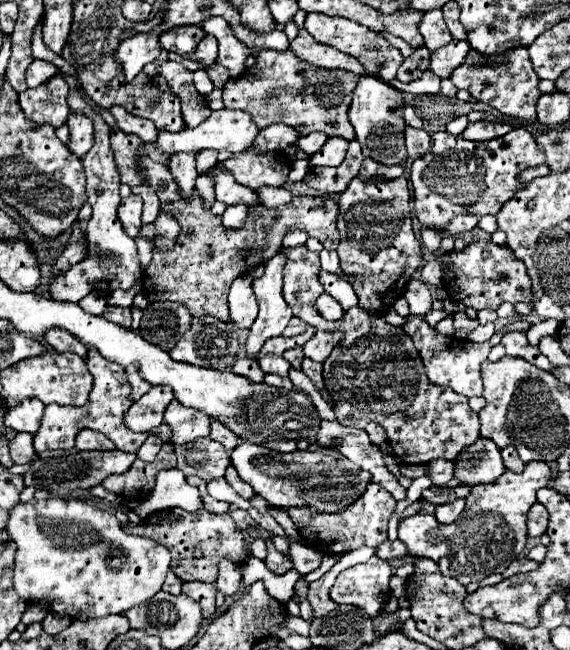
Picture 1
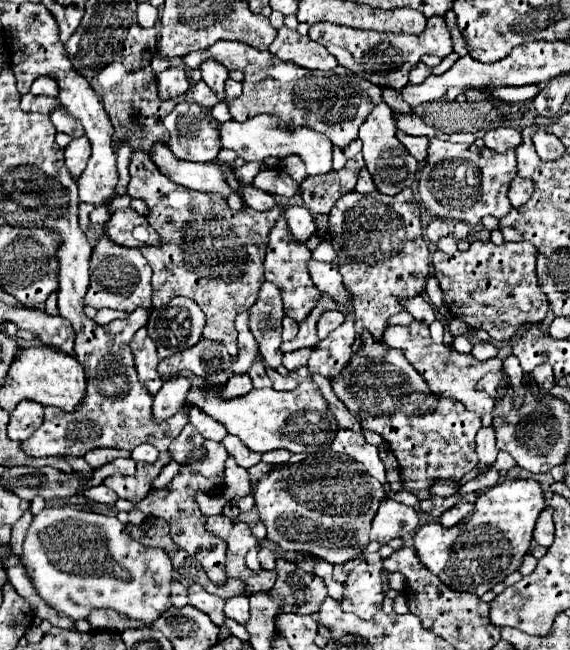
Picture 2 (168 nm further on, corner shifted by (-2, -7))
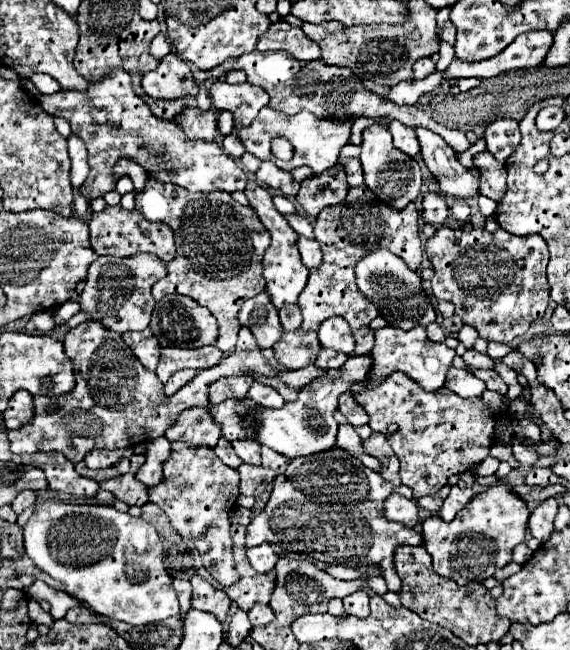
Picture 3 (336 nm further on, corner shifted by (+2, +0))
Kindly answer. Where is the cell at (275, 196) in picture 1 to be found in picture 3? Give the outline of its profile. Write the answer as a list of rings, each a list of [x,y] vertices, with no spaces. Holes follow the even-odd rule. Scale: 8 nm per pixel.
[[[111,69],[101,81],[89,83],[87,91],[57,91],[53,95],[41,95],[39,103],[49,115],[67,119],[73,135],[85,143],[91,173],[79,187],[79,193],[89,201],[115,189],[113,167],[123,157],[139,163],[155,181],[173,183],[187,191],[235,193],[245,189],[247,175],[215,141],[191,141],[179,123],[155,117],[147,103],[133,91],[131,75],[123,69]]]

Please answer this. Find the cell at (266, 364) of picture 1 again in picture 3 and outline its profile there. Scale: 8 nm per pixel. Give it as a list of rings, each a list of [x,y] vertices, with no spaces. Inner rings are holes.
[[[259,293],[243,303],[239,311],[239,323],[251,329],[259,347],[263,349],[273,347],[275,341],[279,341],[279,337],[283,335],[277,309],[271,305],[267,293]]]

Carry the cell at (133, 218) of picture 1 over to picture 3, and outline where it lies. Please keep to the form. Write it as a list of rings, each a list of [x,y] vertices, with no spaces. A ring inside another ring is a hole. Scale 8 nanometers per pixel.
[[[121,205],[105,207],[103,211],[93,213],[87,225],[89,225],[89,243],[97,255],[133,257],[137,253],[151,253],[165,263],[175,257],[175,239],[171,227],[167,223],[155,223],[145,219],[137,209],[127,211]]]

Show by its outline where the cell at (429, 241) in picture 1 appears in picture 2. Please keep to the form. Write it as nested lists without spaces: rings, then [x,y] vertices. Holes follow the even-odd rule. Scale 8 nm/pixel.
[[[431,220],[431,224],[427,226],[427,238],[429,238],[429,242],[433,242],[433,244],[437,244],[439,238],[443,238],[443,236],[447,236],[447,234],[449,234],[449,226],[447,226],[447,222],[443,222],[443,220]]]

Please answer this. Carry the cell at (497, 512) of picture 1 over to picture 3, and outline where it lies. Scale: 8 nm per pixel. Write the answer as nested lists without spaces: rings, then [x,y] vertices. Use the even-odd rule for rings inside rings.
[[[503,481],[491,485],[485,493],[475,495],[463,513],[459,513],[459,517],[455,517],[451,523],[445,523],[439,515],[425,519],[423,539],[429,555],[433,557],[435,573],[453,579],[459,585],[481,583],[497,569],[511,563],[513,547],[525,539],[527,521],[527,503],[511,493]]]

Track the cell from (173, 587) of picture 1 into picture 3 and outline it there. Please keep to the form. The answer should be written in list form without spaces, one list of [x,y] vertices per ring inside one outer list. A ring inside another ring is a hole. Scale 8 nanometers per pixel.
[[[175,579],[173,587],[179,595],[179,603],[181,603],[181,613],[191,611],[191,583],[183,581],[183,579]]]

